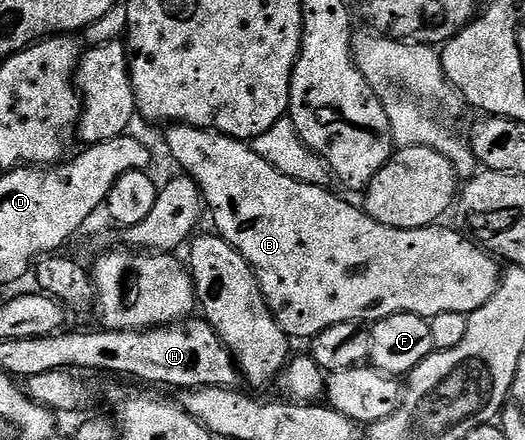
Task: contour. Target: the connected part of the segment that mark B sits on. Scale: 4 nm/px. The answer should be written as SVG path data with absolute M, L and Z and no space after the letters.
M177 123L164 128L165 143L169 146L169 151L173 154L173 159L181 163L180 170L188 175L190 179L197 182L201 189L201 198L204 206L213 214L213 223L216 234L220 235L239 252L242 257L249 262L250 267L257 273L257 280L261 286L261 291L265 294L265 300L277 324L282 327L286 335L294 340L312 340L323 329L327 329L336 323L355 323L358 321L376 321L386 319L389 315L419 315L423 319L434 319L439 313L463 313L470 315L475 309L487 305L495 293L495 289L501 284L503 274L498 260L484 246L476 247L469 239L464 239L457 231L452 231L445 225L434 225L423 229L395 229L375 221L370 215L366 215L360 206L352 207L345 199L340 199L337 195L332 195L325 188L325 185L315 183L302 183L299 179L293 179L290 175L284 175L277 171L275 165L271 165L259 153L255 153L248 142L240 139L233 139L229 135L224 135L218 131L207 131L204 127L191 127L188 123Z

